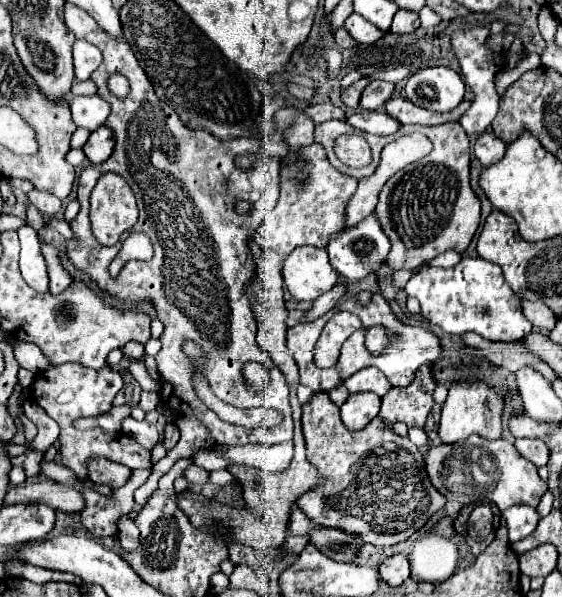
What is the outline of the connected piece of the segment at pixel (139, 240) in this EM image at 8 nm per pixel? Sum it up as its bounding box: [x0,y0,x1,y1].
[113,233,154,269]

